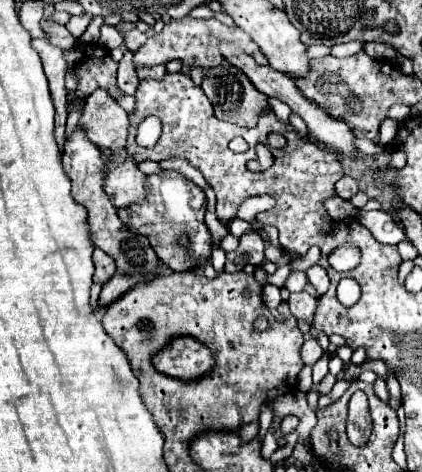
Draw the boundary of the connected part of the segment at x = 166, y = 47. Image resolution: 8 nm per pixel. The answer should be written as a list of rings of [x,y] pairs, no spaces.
[[[185,17],[185,19],[171,19],[161,33],[149,37],[135,53],[133,53],[133,65],[135,67],[155,67],[155,65],[167,65],[173,59],[179,59],[183,65],[187,67],[203,67],[203,69],[211,69],[217,67],[225,61],[225,57],[221,55],[219,47],[221,43],[237,43],[247,55],[251,55],[259,65],[267,65],[267,59],[261,55],[259,47],[255,47],[255,43],[251,41],[251,37],[239,29],[239,27],[227,27],[223,23],[219,23],[217,19],[193,19],[193,17]]]

